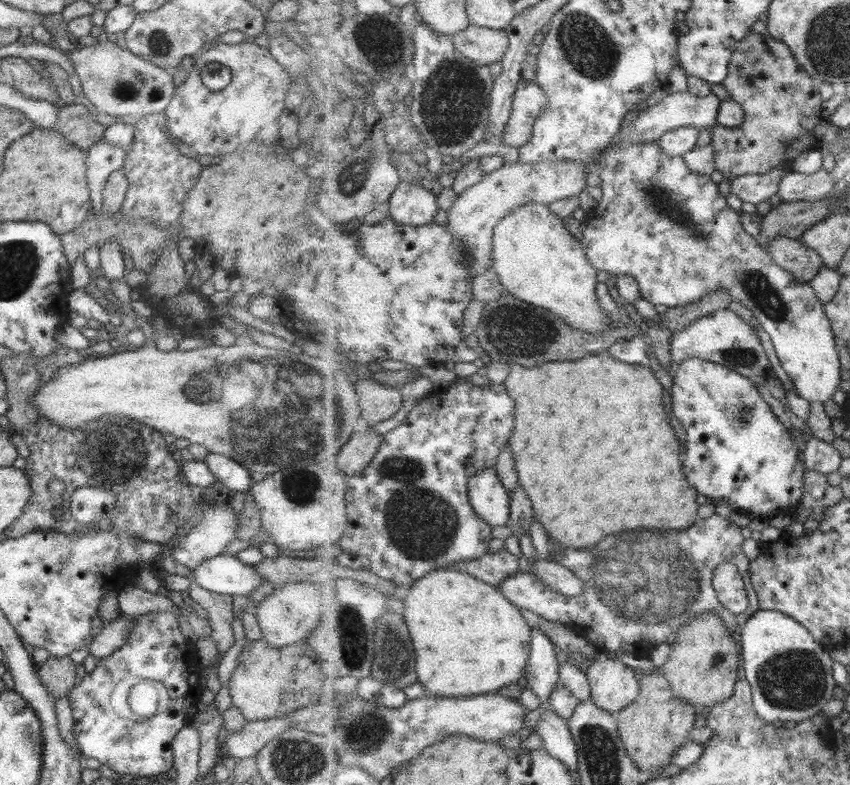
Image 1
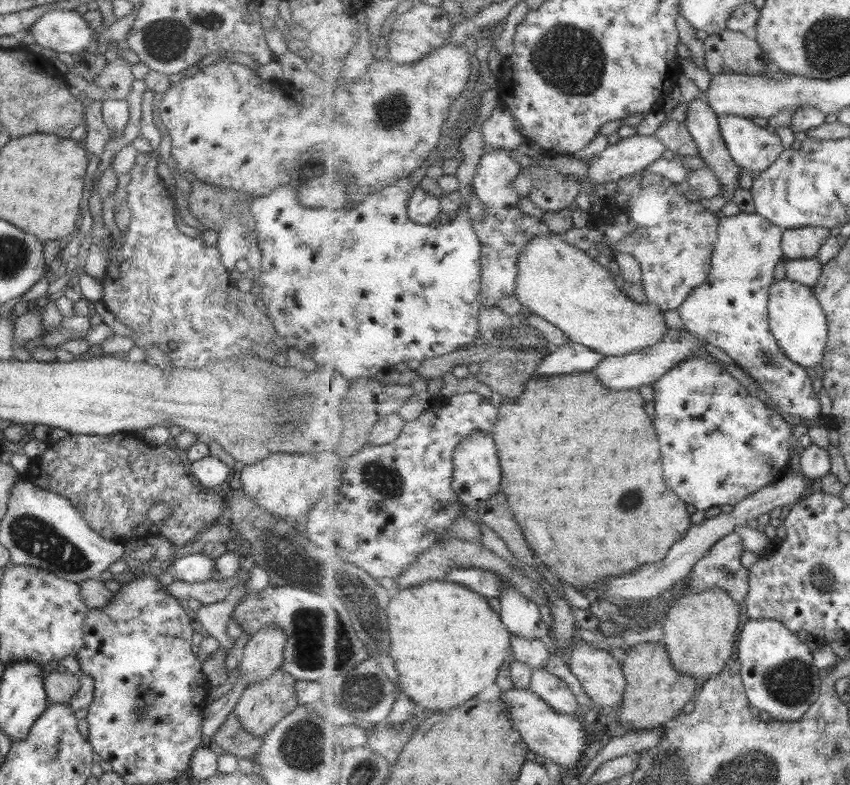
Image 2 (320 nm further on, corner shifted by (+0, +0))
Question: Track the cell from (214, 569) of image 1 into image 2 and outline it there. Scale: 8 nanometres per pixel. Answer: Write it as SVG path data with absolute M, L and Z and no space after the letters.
M202 553L186 554L174 559L170 566L175 581L203 582L214 577L214 562Z

